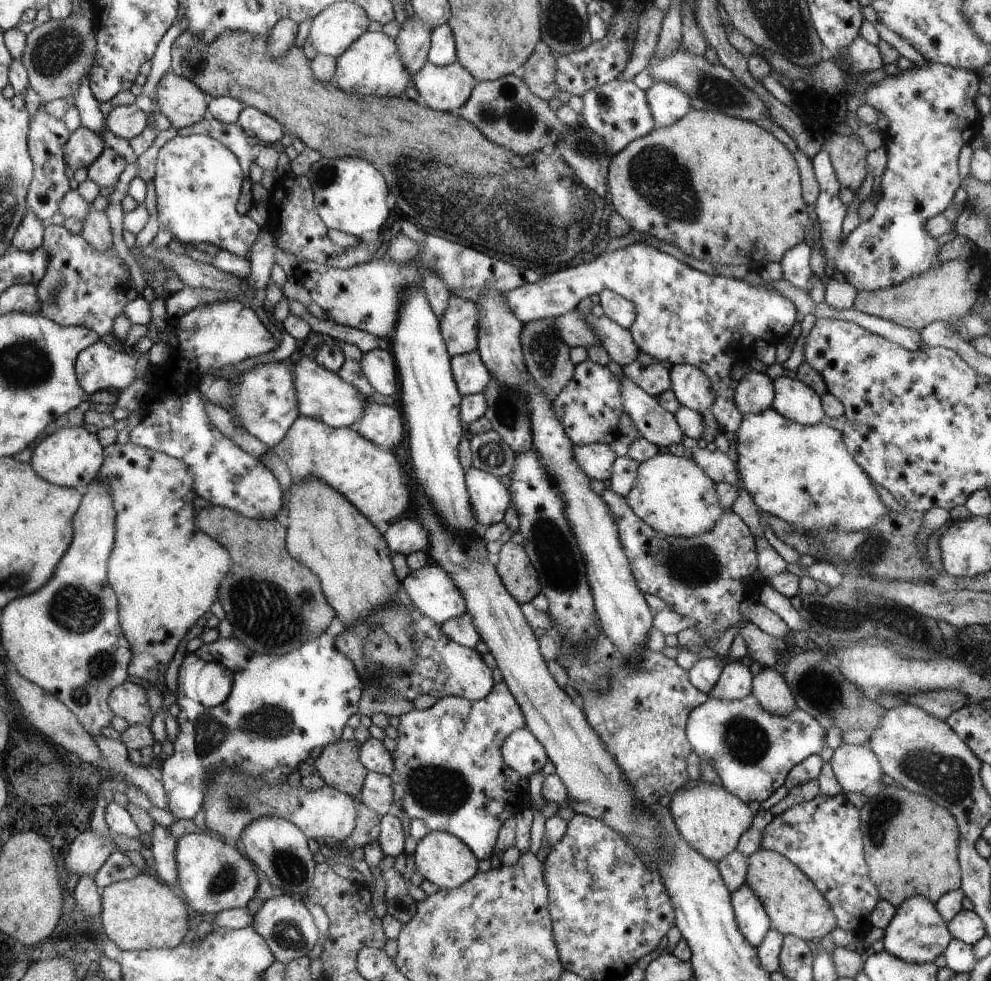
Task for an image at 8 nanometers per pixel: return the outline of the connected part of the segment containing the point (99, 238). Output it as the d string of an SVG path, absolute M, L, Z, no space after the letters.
M92 202L88 203L88 212L82 222L84 239L96 246L96 250L112 250L112 231L110 221L103 210L97 210Z

